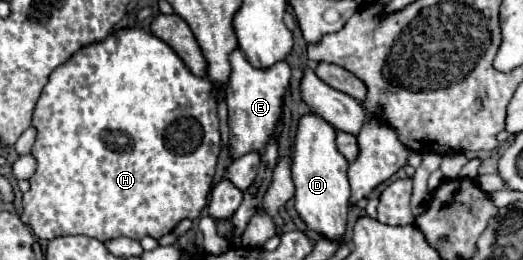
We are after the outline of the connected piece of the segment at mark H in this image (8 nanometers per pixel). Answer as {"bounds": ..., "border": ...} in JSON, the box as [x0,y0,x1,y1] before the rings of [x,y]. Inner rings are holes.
{"bounds":[21,28,219,240],"border":[[[141,28],[119,30],[99,44],[81,48],[73,58],[69,58],[63,66],[59,66],[51,74],[51,78],[49,78],[47,86],[43,88],[43,94],[35,106],[33,126],[37,128],[37,140],[35,140],[31,152],[37,160],[37,172],[29,180],[31,190],[23,194],[21,220],[33,228],[33,234],[39,240],[53,240],[53,238],[69,236],[69,234],[83,234],[83,236],[97,238],[97,240],[111,240],[111,238],[119,238],[119,236],[127,236],[133,240],[141,240],[143,236],[161,238],[161,236],[173,232],[173,228],[181,220],[185,220],[185,218],[195,220],[207,204],[207,194],[211,190],[211,184],[215,178],[215,168],[217,168],[217,158],[219,158],[219,118],[217,118],[215,88],[209,80],[193,76],[169,44],[165,44],[163,40],[159,40],[157,36],[153,36],[149,32],[143,32]]]}

